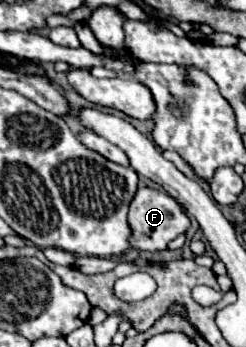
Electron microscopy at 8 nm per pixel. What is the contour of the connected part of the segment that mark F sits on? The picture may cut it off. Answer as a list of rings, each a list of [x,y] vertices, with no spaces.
[[[143,187],[143,189],[137,189],[133,201],[129,203],[127,223],[129,223],[129,229],[131,229],[129,243],[135,249],[157,251],[157,249],[165,249],[171,239],[175,239],[177,235],[187,231],[189,217],[181,211],[179,203],[171,195],[155,191],[155,189],[149,189],[149,187]]]

